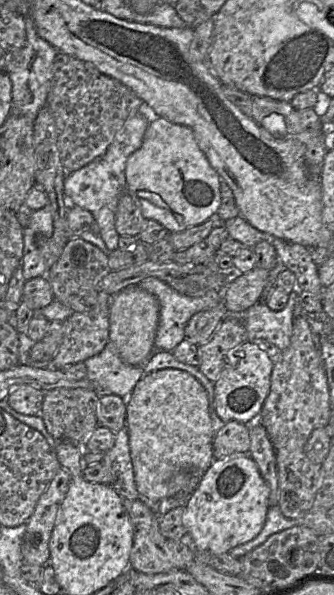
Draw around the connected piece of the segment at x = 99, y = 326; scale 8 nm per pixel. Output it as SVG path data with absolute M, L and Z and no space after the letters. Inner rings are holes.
M98 292L96 307L87 313L74 312L63 322L63 340L51 365L63 370L99 354L108 344L112 295Z

